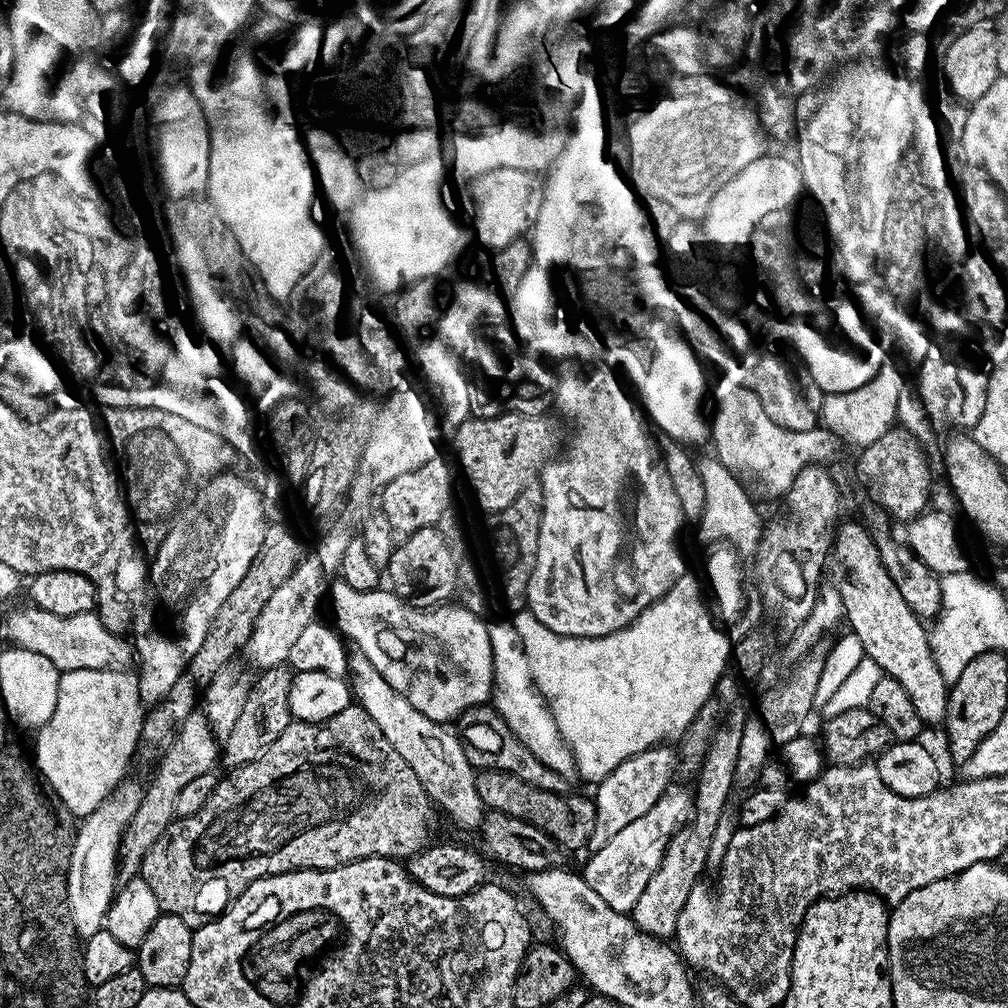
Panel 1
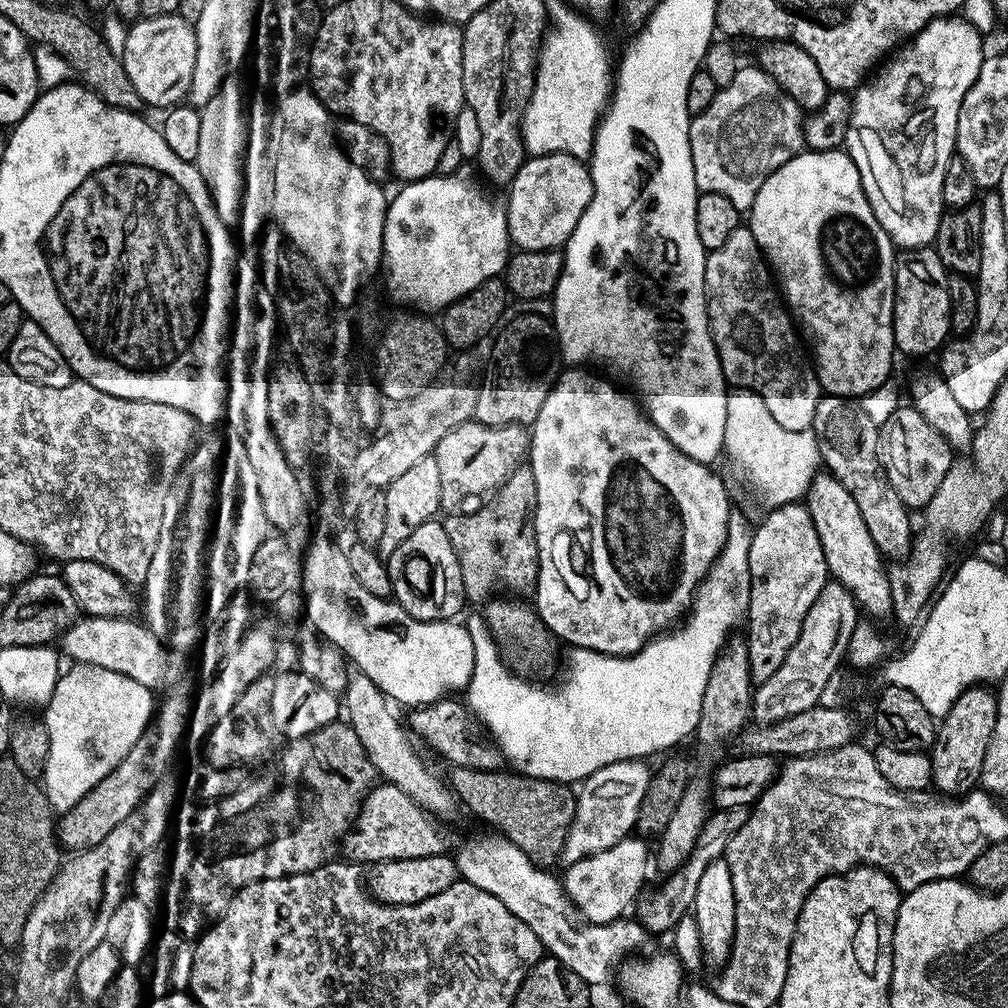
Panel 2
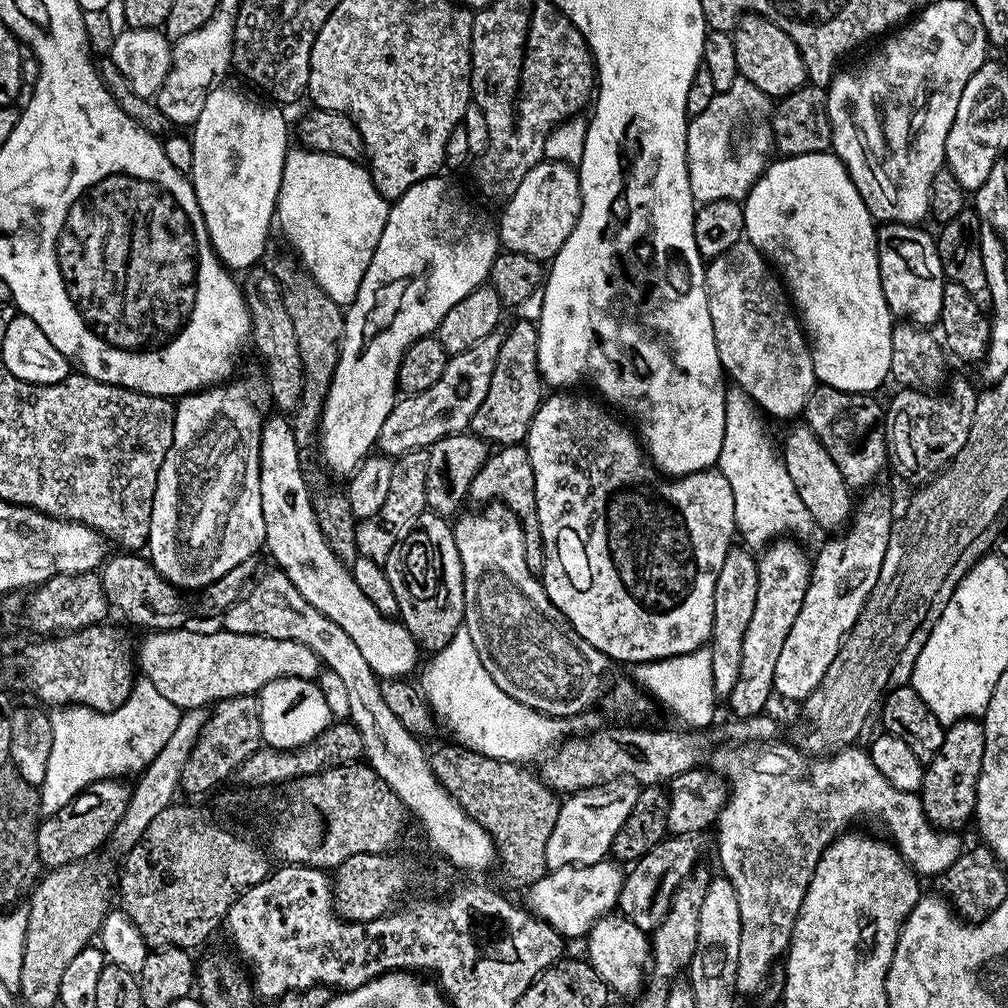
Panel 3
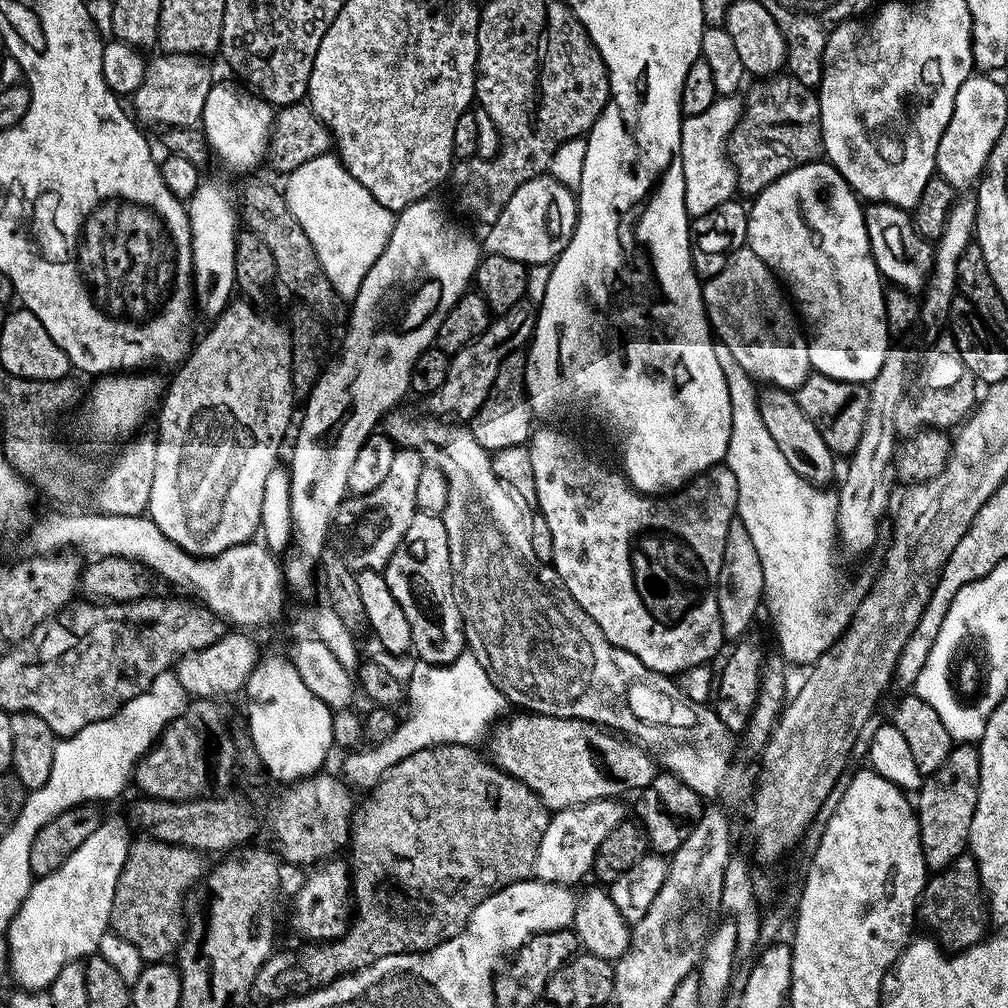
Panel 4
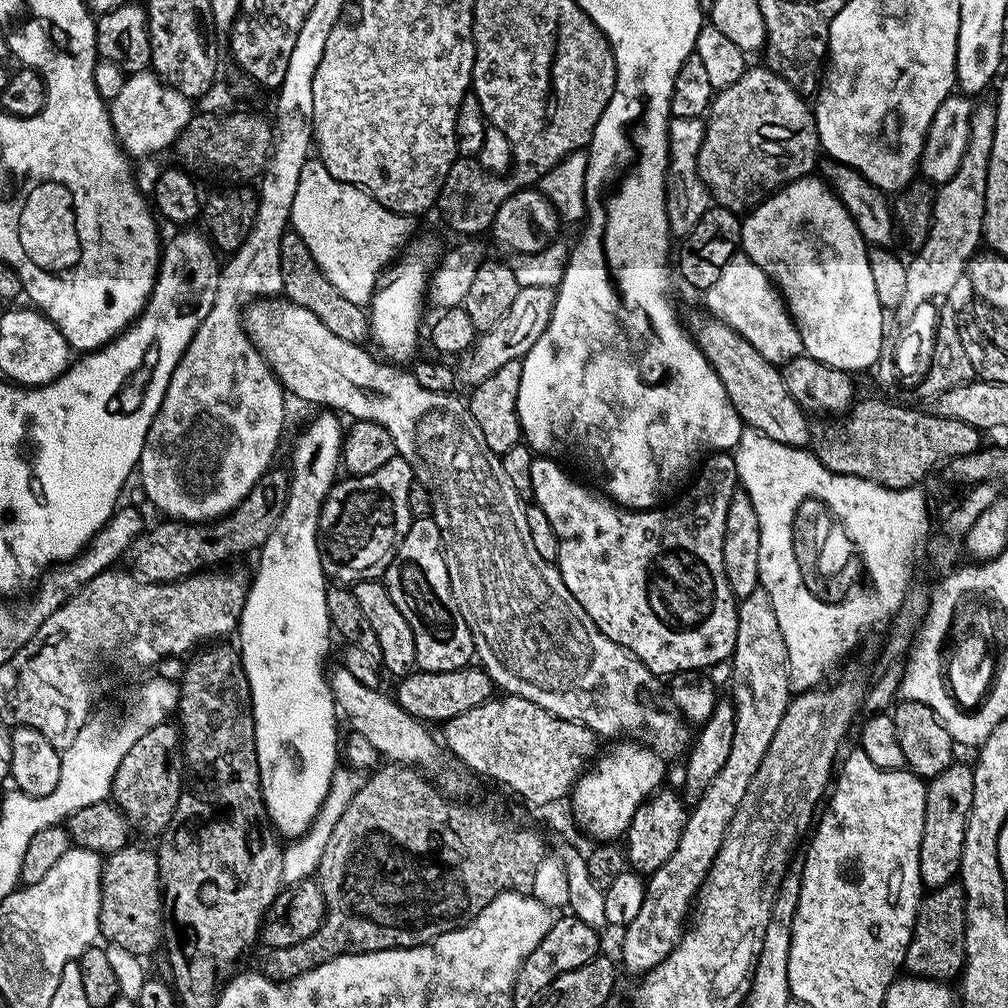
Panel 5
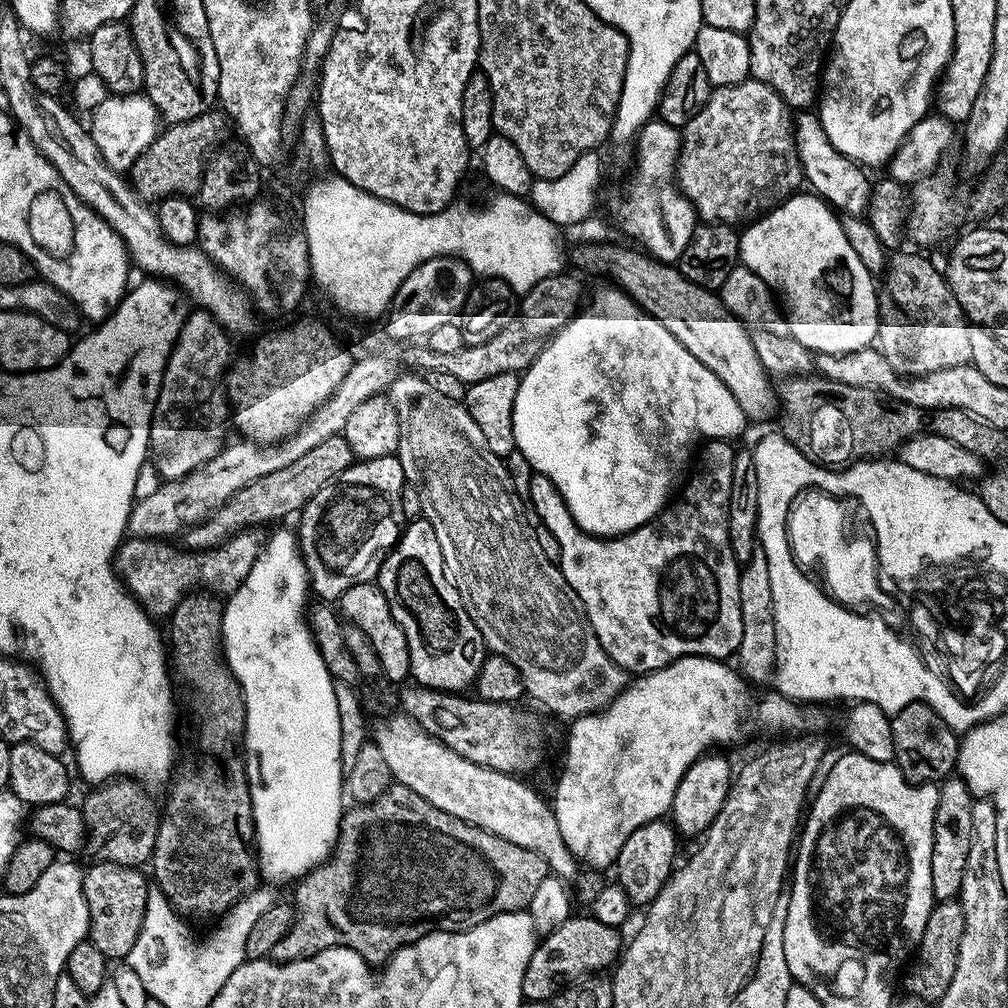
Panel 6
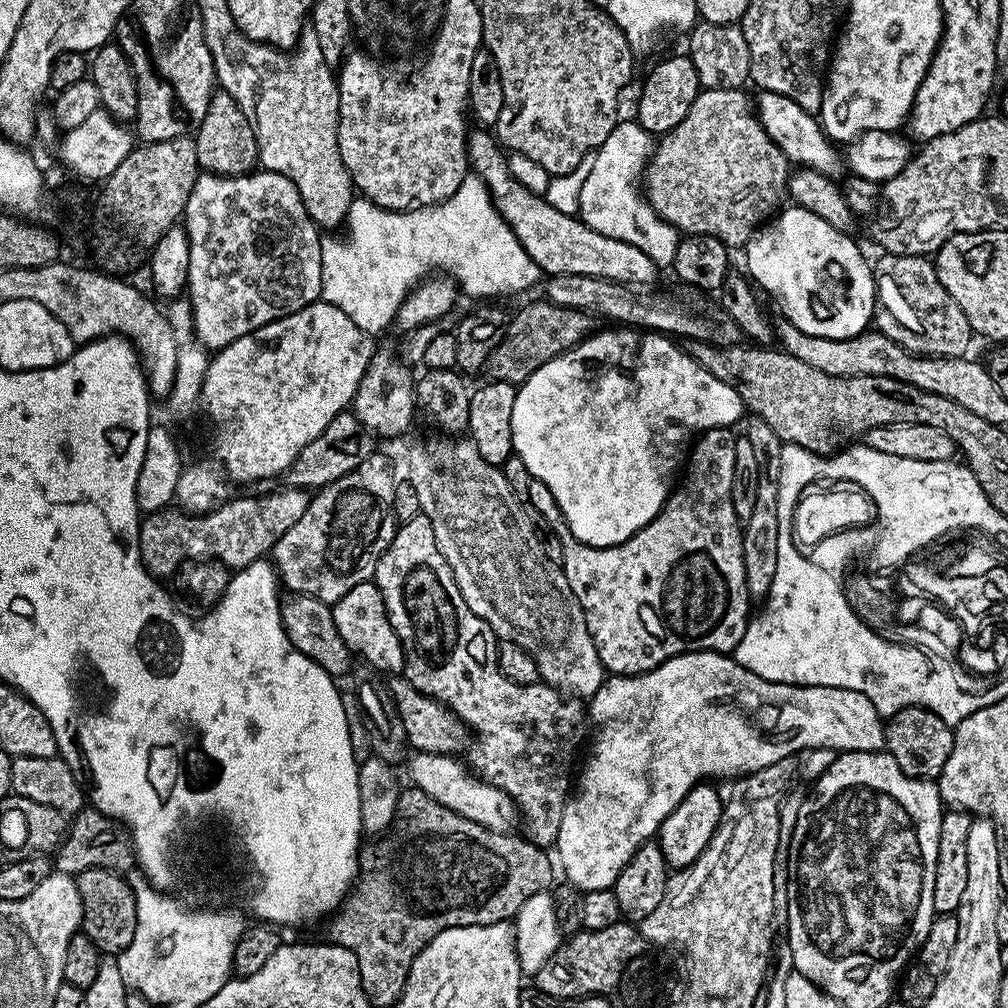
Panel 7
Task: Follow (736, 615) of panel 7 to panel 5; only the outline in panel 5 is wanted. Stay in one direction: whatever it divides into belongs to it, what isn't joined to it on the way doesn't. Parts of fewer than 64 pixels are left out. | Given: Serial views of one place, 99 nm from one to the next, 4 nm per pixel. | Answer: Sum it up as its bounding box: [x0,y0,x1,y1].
[530,451,738,678]

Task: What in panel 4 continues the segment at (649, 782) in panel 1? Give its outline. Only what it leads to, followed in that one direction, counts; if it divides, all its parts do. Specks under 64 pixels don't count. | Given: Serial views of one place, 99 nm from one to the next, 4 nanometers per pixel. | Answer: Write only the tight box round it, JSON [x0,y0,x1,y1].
[534,798,626,886]

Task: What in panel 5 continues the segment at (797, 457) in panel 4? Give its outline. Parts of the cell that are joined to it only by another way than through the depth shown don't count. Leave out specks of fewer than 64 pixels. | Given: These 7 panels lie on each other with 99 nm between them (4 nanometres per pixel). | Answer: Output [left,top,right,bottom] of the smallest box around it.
[686,311,810,449]

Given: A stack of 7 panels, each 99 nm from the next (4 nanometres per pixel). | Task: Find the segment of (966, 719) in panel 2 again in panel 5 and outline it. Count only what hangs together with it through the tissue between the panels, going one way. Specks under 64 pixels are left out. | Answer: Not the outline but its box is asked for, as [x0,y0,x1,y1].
[920,762,974,889]

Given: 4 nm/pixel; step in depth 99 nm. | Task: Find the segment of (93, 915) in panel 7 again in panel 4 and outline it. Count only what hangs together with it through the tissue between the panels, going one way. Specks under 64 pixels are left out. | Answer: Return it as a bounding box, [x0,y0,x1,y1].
[110,839,204,962]

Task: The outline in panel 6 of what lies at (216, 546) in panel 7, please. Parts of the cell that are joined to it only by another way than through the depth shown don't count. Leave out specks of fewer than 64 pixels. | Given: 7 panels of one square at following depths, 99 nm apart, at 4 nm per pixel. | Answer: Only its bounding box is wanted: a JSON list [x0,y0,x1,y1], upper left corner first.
[114,528,266,618]

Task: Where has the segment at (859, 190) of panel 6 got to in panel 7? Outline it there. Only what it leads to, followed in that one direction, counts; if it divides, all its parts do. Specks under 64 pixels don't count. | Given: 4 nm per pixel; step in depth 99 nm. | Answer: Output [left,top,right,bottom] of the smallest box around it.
[754,91,846,178]

